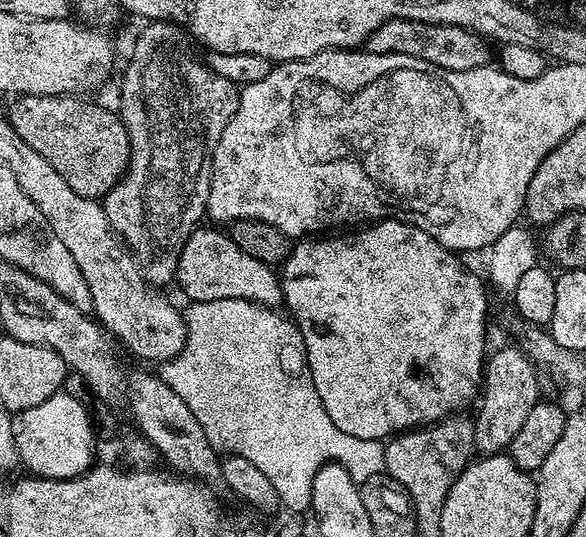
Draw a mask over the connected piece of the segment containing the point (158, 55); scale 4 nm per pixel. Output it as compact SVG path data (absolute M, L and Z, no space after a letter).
M148 21L145 26L136 37L136 46L132 49L132 58L124 69L124 82L120 85L118 112L132 148L128 171L102 198L102 204L112 230L132 250L132 256L138 259L149 285L164 287L167 281L175 278L186 239L203 222L200 220L205 220L212 156L222 139L226 123L230 123L234 111L238 111L240 89L230 79L216 75L199 56L191 57L183 49L185 34L181 26L170 21Z

